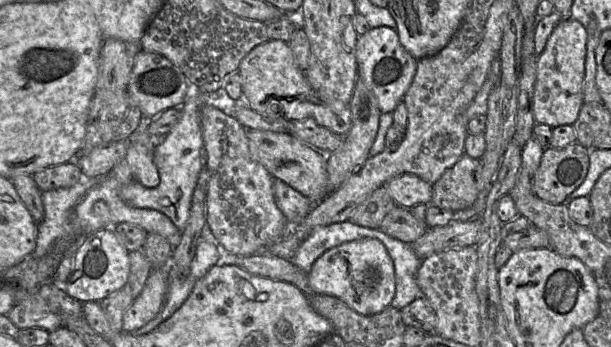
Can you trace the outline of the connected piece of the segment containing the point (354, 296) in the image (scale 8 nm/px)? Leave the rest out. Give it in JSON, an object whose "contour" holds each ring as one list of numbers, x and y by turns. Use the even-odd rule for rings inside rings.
{"contour":[[362,238,342,243,324,252,308,273,313,294,331,295,343,300,362,315,375,315,390,306,396,292,394,263,382,242,372,238]]}

